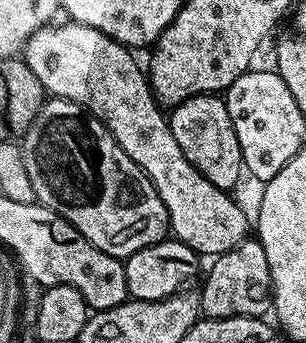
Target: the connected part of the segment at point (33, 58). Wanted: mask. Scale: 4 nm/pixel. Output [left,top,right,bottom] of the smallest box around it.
[22,21,250,256]

